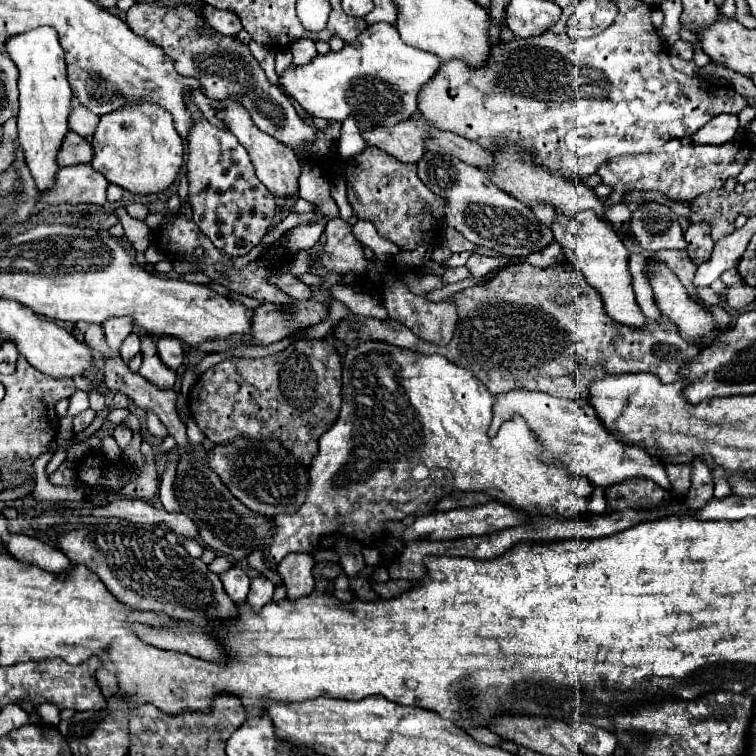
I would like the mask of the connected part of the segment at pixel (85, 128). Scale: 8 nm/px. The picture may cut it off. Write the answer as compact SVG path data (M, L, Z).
M76 106L76 108L72 110L68 122L70 122L70 128L72 128L74 132L78 132L78 134L84 136L84 138L90 138L90 136L94 134L100 118L98 118L96 114L92 114L88 108Z

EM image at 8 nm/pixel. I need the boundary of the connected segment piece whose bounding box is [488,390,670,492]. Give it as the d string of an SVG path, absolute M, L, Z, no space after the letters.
M510 390L504 394L496 394L494 402L494 416L488 426L488 436L494 438L500 426L514 416L520 416L526 420L528 428L534 430L536 440L542 446L542 462L560 462L572 478L586 476L594 486L606 488L612 484L618 484L626 478L650 478L658 486L670 492L670 482L664 472L664 464L650 456L640 446L626 446L624 442L618 442L604 426L598 422L598 416L594 414L594 408L588 406L584 400L572 400L572 398L556 398L546 392L534 392L534 390Z

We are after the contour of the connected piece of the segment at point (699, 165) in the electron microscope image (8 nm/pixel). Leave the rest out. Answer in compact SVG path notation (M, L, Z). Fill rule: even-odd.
M750 124L740 126L734 140L738 146L700 146L692 150L690 154L626 154L616 156L610 162L602 164L598 168L598 174L602 176L602 182L612 186L612 194L606 200L606 208L610 208L614 202L624 202L622 194L630 190L658 190L664 192L670 200L676 202L692 202L700 194L706 194L710 190L718 190L724 186L728 178L736 178L742 170L742 166L750 158Z

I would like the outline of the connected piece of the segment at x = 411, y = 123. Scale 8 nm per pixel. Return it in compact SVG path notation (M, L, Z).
M424 118L406 120L396 126L374 126L370 132L362 132L362 138L400 162L418 162L426 152L424 136L428 128L432 128L432 124Z

